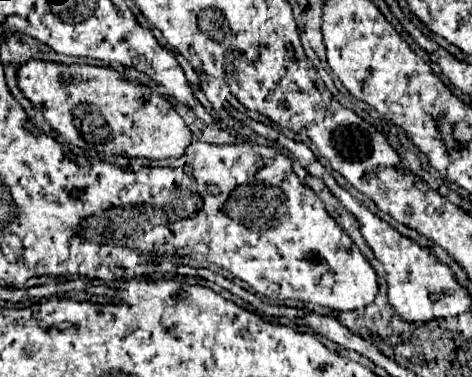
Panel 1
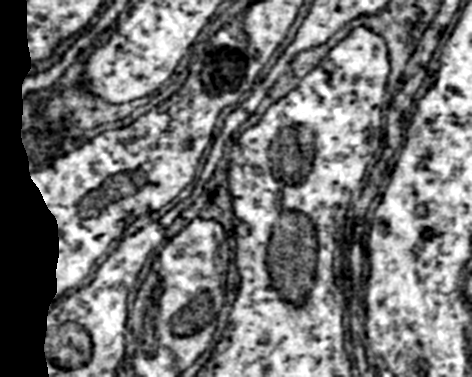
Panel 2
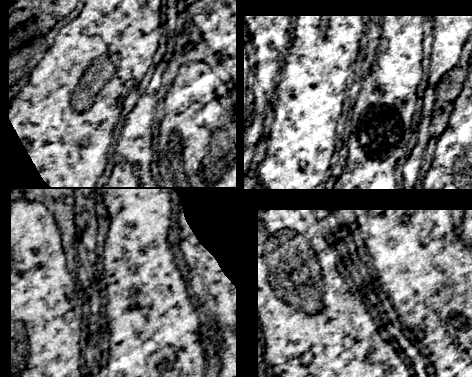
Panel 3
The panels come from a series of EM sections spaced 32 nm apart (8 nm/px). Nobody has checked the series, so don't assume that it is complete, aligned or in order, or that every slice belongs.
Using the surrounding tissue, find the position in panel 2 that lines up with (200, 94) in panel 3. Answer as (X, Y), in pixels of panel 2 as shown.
(203, 248)

